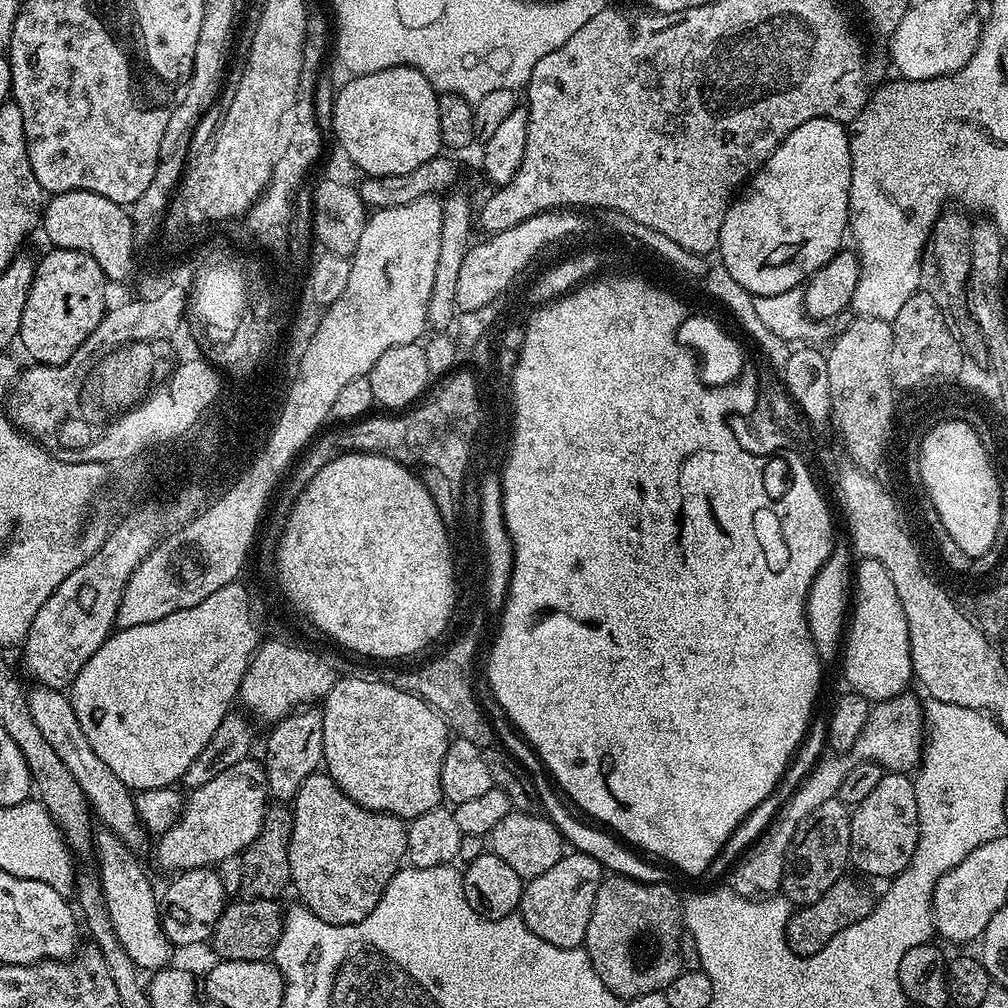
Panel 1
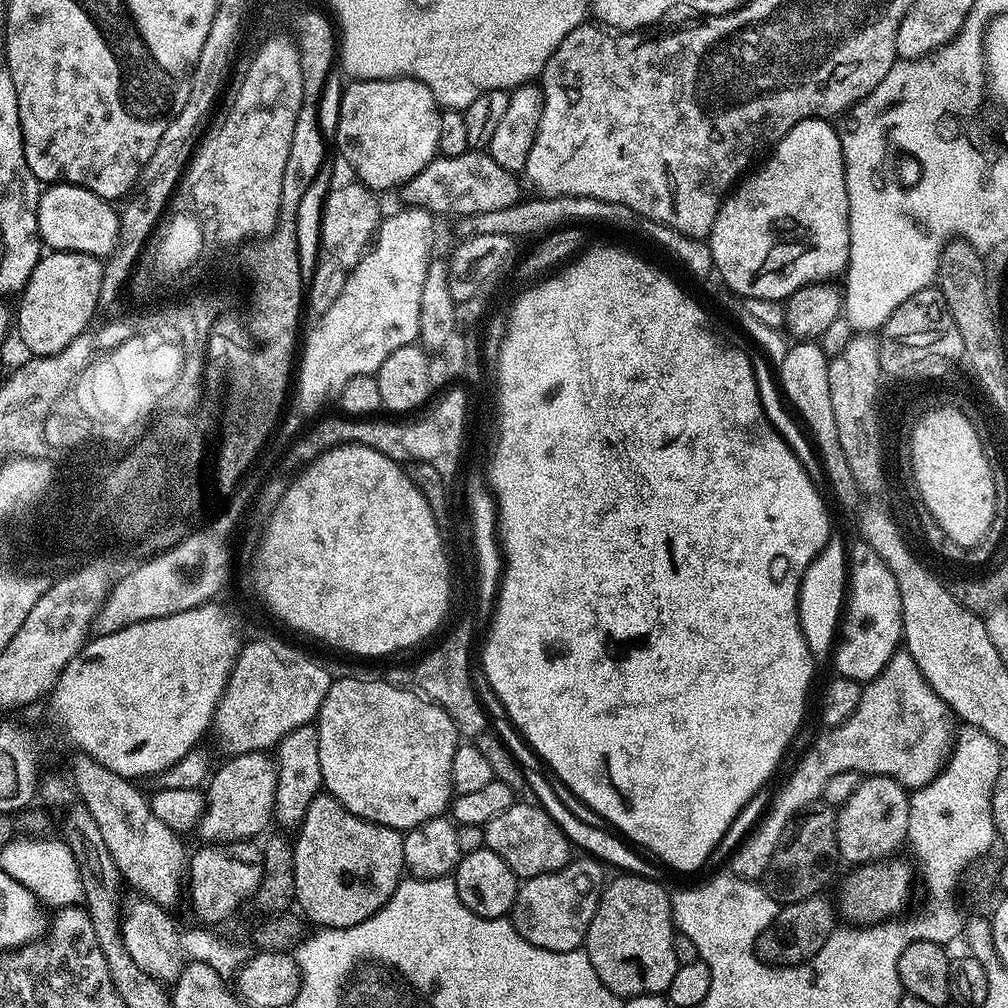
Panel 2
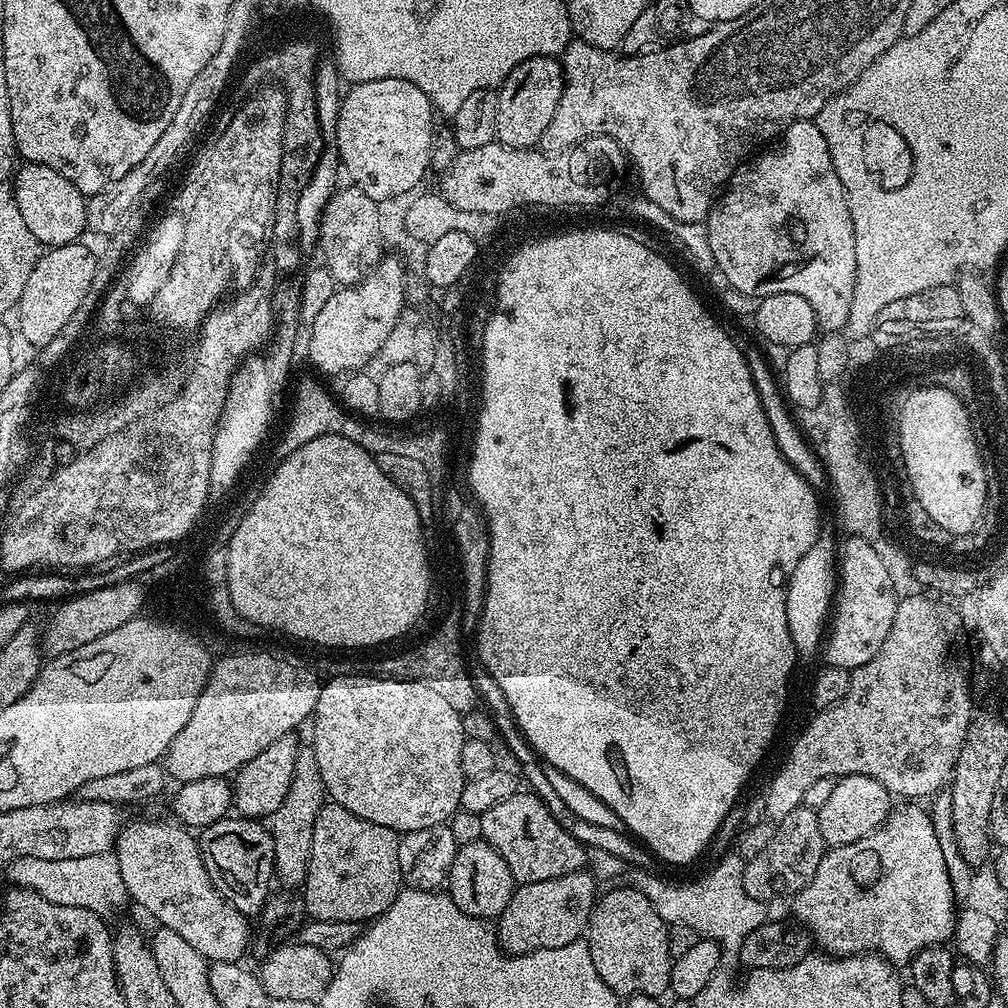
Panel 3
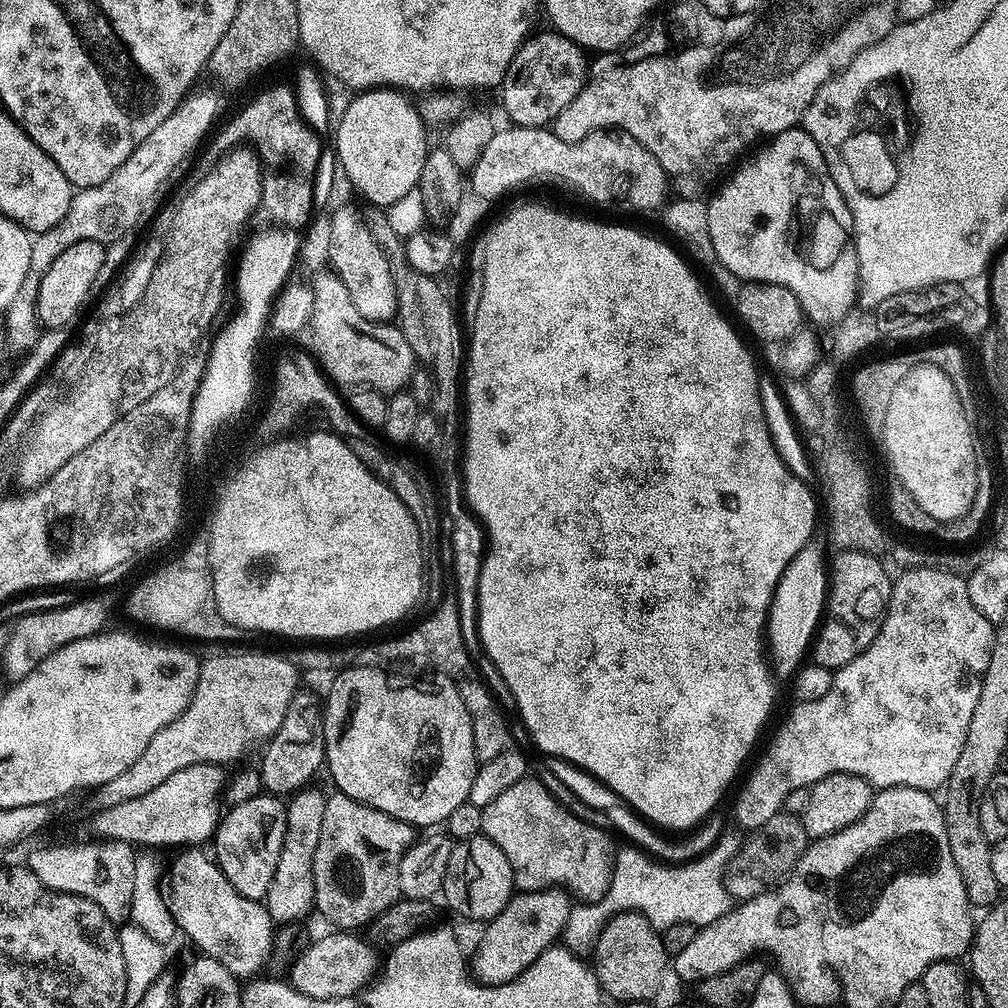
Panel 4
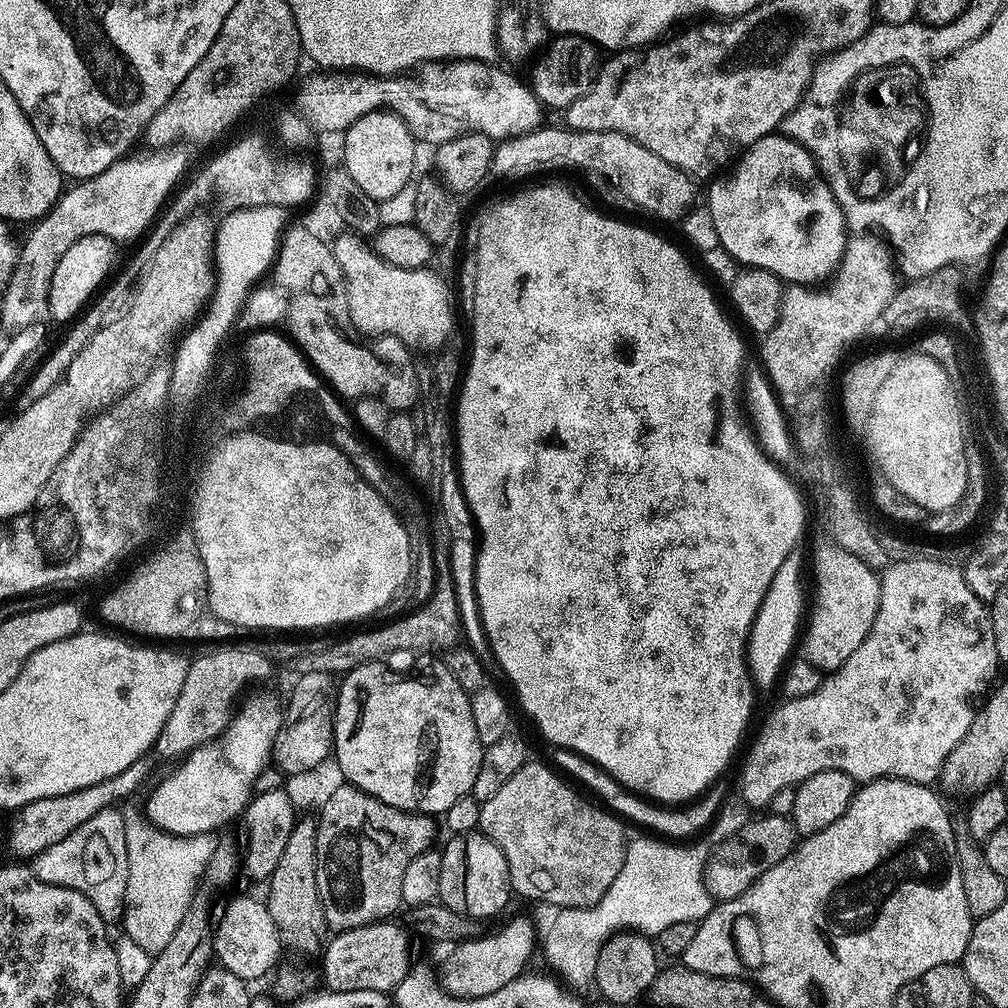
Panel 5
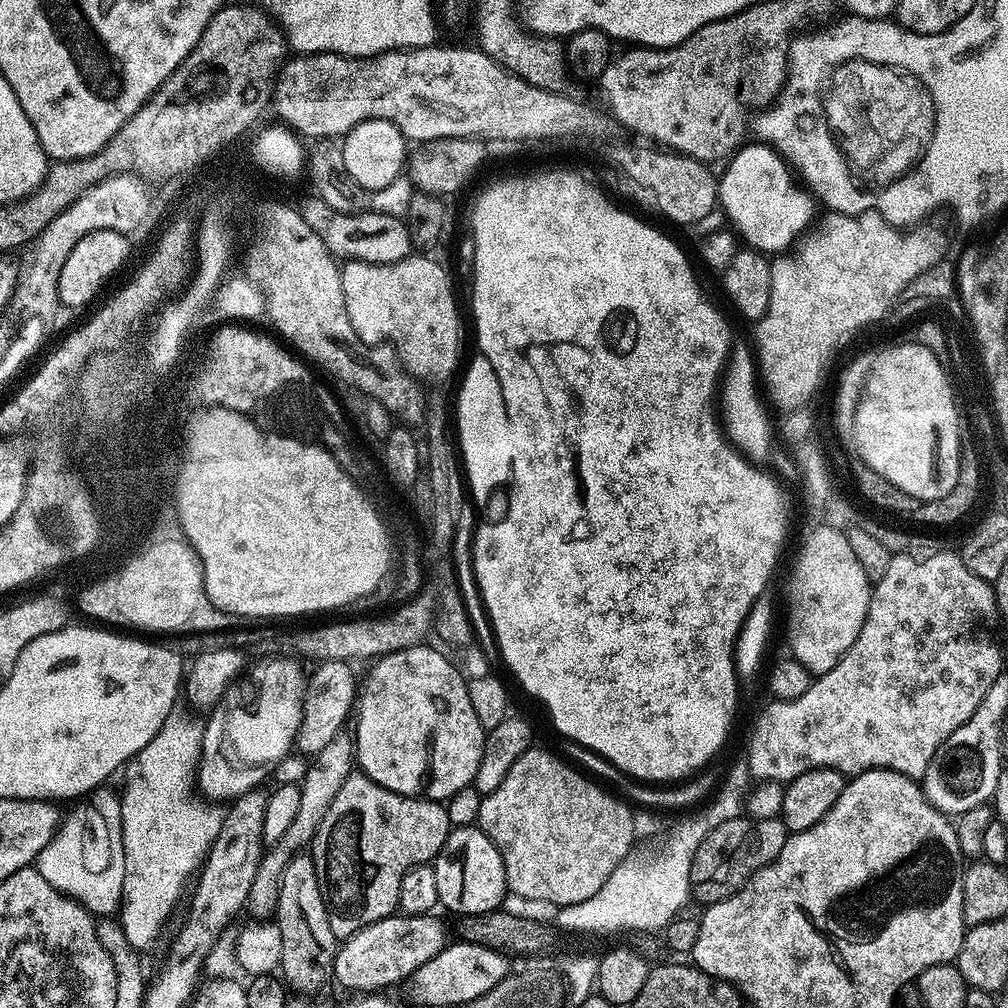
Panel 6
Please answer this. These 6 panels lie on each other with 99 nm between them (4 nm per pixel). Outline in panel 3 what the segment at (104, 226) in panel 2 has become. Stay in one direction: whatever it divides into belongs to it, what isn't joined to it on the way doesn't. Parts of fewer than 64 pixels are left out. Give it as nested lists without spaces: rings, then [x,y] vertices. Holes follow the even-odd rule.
[[[25,163],[24,169],[14,176],[14,191],[18,210],[22,218],[26,218],[26,226],[30,234],[34,234],[37,244],[48,248],[57,248],[63,244],[74,244],[86,232],[88,209],[86,197],[74,187],[58,170],[50,170],[50,166]]]

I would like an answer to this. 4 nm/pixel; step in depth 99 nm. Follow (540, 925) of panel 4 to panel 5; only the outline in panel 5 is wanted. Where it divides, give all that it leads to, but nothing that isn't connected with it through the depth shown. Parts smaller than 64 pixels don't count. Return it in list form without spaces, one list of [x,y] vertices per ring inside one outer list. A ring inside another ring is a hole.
[[[516,916],[506,921],[497,932],[465,939],[453,948],[456,949],[449,954],[444,972],[439,973],[440,983],[452,996],[482,998],[486,994],[494,994],[494,990],[502,990],[502,986],[514,982],[514,978],[525,975],[527,968],[524,967],[532,951],[538,948],[538,928],[536,932],[530,917]]]

